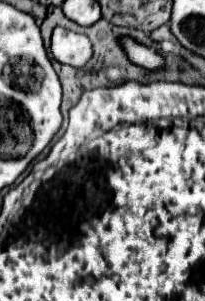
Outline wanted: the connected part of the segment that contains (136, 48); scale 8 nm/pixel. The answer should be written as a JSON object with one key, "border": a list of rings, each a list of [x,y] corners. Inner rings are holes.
{"border":[[[123,37],[121,45],[123,45],[123,49],[129,55],[129,59],[135,65],[141,65],[141,67],[147,67],[147,69],[159,69],[159,67],[163,67],[163,59],[159,57],[157,51],[153,51],[153,49],[141,45],[141,43],[135,43],[129,37]]]}

